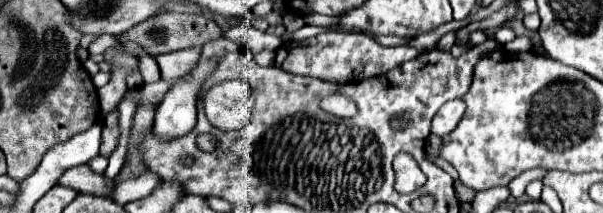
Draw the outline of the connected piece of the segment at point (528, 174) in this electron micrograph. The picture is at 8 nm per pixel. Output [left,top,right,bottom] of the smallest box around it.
[509,169,547,197]

